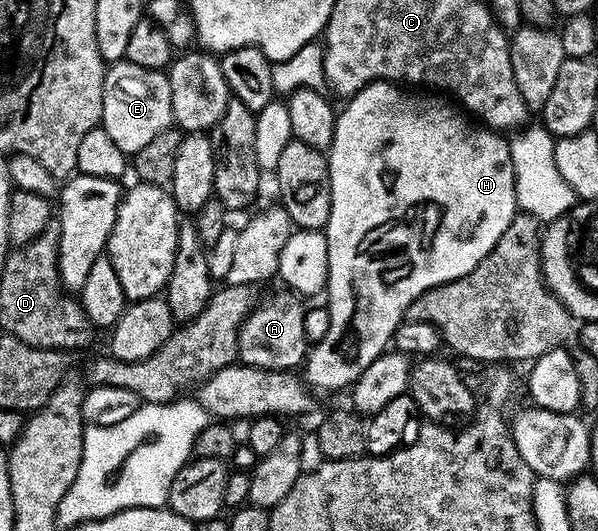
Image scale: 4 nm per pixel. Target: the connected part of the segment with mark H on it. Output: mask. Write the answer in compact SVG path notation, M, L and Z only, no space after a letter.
M376 80L374 84L363 86L363 90L359 90L354 96L348 97L344 101L345 109L342 112L340 109L336 113L337 125L333 135L333 144L327 149L329 177L331 178L331 218L323 231L294 231L287 246L283 246L283 250L279 254L277 276L285 283L282 285L286 289L292 290L302 297L313 296L316 292L323 291L325 283L329 280L327 307L331 326L327 329L326 336L308 349L307 356L310 361L321 360L324 356L373 358L384 353L390 347L397 328L406 319L411 302L415 302L415 298L419 298L427 290L463 278L463 274L475 270L475 266L479 266L479 262L483 262L483 258L487 258L487 254L493 249L495 242L499 242L499 238L503 238L503 230L507 230L507 226L511 226L514 216L518 215L516 186L513 181L512 160L509 153L510 141L494 129L474 122L464 111L454 107L448 99L437 94L416 96L413 92L416 91L406 90L387 80Z

